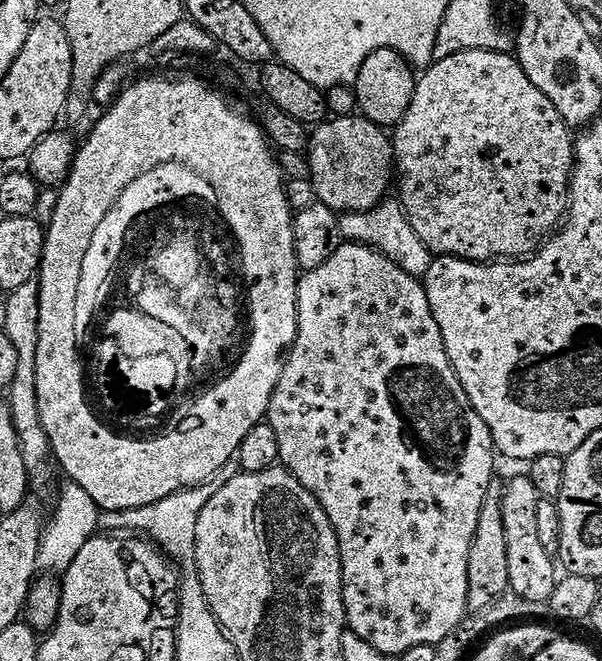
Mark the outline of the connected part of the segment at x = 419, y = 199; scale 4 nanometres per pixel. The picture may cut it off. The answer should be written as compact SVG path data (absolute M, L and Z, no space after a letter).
M460 48L452 50L449 56L441 55L433 59L432 63L421 71L424 73L419 73L409 108L394 128L394 135L391 137L394 168L395 171L396 168L400 171L398 204L429 253L459 256L461 260L477 262L488 262L493 258L512 258L520 254L515 252L522 251L527 240L534 239L539 232L544 232L547 228L555 229L556 219L565 215L568 185L574 163L574 136L568 133L571 132L570 126L564 121L562 114L558 114L554 102L550 102L550 98L546 98L546 94L542 94L542 90L538 90L534 82L530 82L515 55L508 53L507 56L500 51L490 48Z

